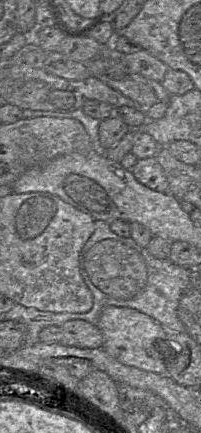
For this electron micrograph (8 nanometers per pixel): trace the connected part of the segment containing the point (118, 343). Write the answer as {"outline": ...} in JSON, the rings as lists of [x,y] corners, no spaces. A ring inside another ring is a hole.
{"outline":[[[105,307],[97,327],[103,335],[102,348],[113,358],[127,366],[156,374],[167,374],[167,363],[161,361],[161,345],[168,331],[146,314],[127,307]]]}

